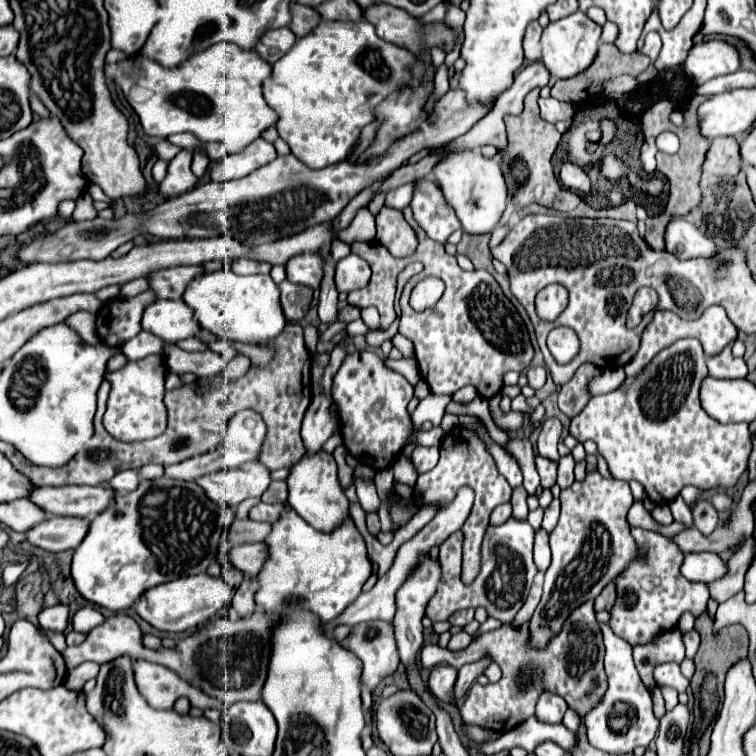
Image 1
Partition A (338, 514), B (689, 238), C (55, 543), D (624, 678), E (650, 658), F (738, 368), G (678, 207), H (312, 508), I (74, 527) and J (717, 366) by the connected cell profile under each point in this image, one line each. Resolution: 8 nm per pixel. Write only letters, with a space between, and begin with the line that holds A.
A H
B
C I
D
E
F J
G

